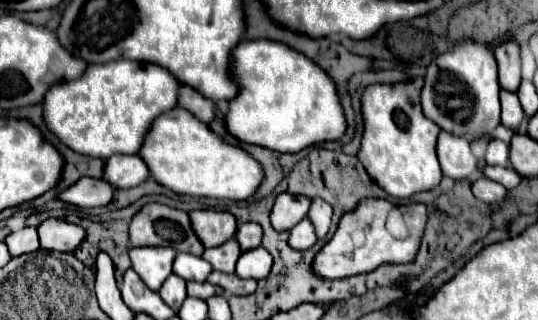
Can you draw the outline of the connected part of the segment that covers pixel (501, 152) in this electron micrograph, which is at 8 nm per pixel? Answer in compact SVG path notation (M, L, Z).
M491 138L489 140L489 146L487 146L487 164L497 164L497 166L507 166L509 164L509 144L505 144L503 140L497 140L497 138Z

